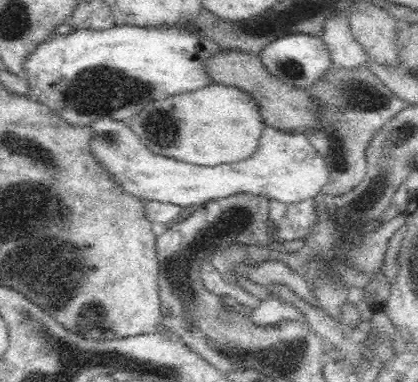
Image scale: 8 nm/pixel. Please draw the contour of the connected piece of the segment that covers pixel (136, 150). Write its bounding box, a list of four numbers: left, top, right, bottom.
[91,118,331,208]

